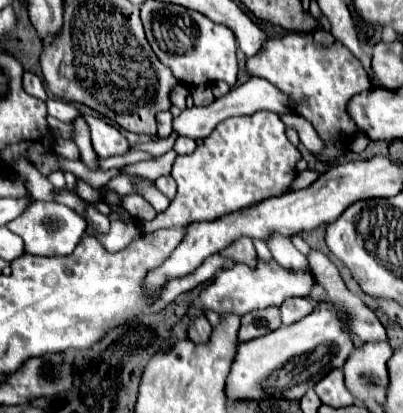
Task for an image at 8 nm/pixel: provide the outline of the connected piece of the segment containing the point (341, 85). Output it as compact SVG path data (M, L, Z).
M288 32L282 40L268 40L262 54L246 60L246 68L252 76L262 76L276 84L294 102L296 112L312 122L324 142L324 150L314 154L320 162L334 162L346 154L346 144L358 130L348 116L346 104L354 94L370 90L372 84L360 60L344 44L334 42L332 46L322 46L310 32Z

